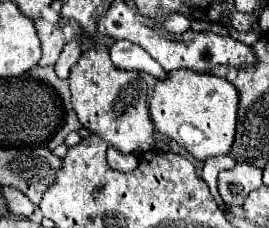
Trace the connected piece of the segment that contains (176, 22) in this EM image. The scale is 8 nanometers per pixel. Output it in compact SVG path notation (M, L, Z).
M171 16L171 18L167 18L167 24L165 24L165 28L171 32L171 34L177 34L177 36L181 36L183 32L187 32L189 28L191 28L191 22L187 20L187 18L183 18L183 16Z

